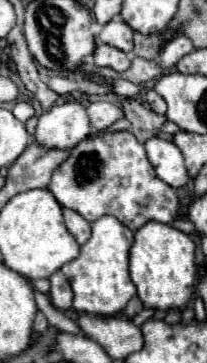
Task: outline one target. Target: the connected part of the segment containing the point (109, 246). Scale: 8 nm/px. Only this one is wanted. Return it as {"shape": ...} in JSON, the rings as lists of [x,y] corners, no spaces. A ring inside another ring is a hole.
{"shape":[[[101,216],[91,226],[93,236],[85,242],[85,246],[81,246],[79,256],[67,262],[61,270],[73,288],[73,308],[77,312],[95,316],[117,316],[137,294],[129,278],[129,248],[133,244],[133,232],[113,216]]]}

